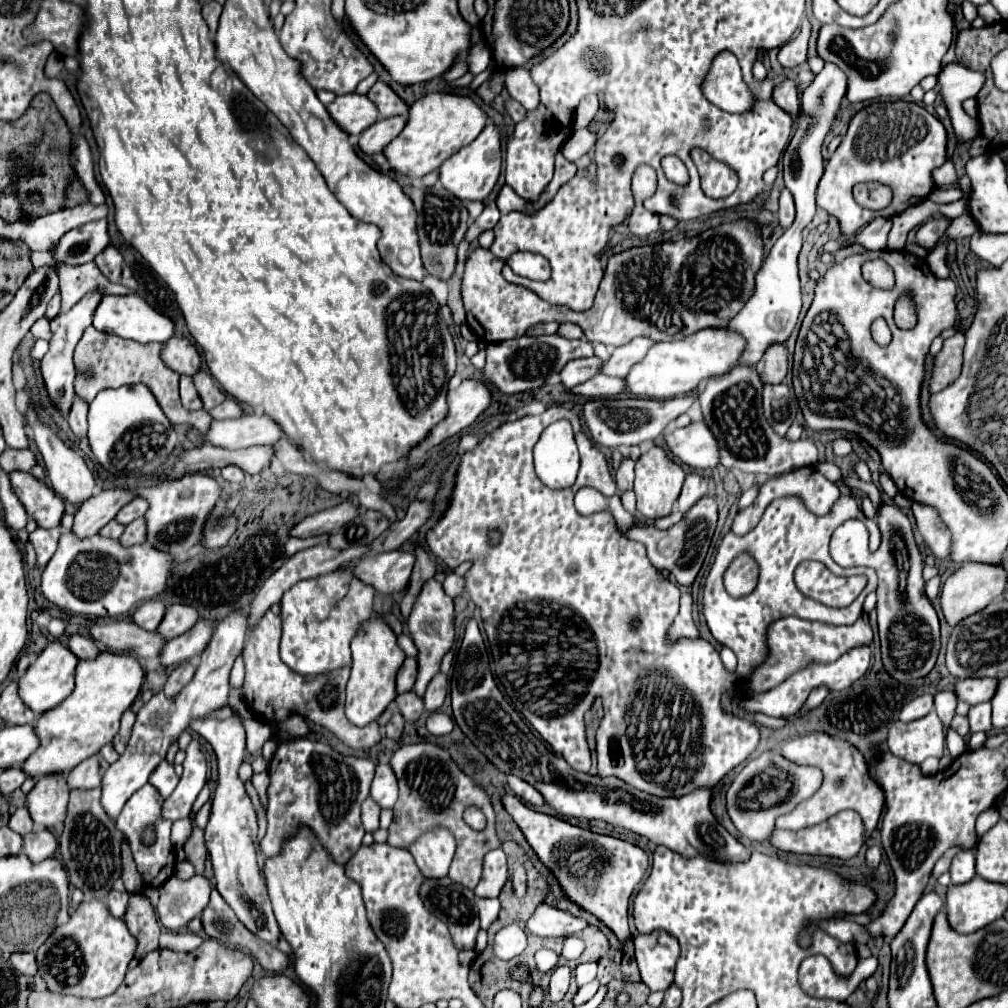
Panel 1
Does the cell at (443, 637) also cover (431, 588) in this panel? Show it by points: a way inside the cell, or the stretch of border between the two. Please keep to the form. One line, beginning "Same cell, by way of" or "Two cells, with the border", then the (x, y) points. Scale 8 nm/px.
Same cell, by way of (445, 611)

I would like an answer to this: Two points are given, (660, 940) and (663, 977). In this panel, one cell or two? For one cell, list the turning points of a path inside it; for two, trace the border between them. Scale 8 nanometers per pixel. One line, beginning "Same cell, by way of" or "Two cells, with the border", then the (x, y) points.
Same cell, by way of (673, 946), (671, 955), (658, 968)

